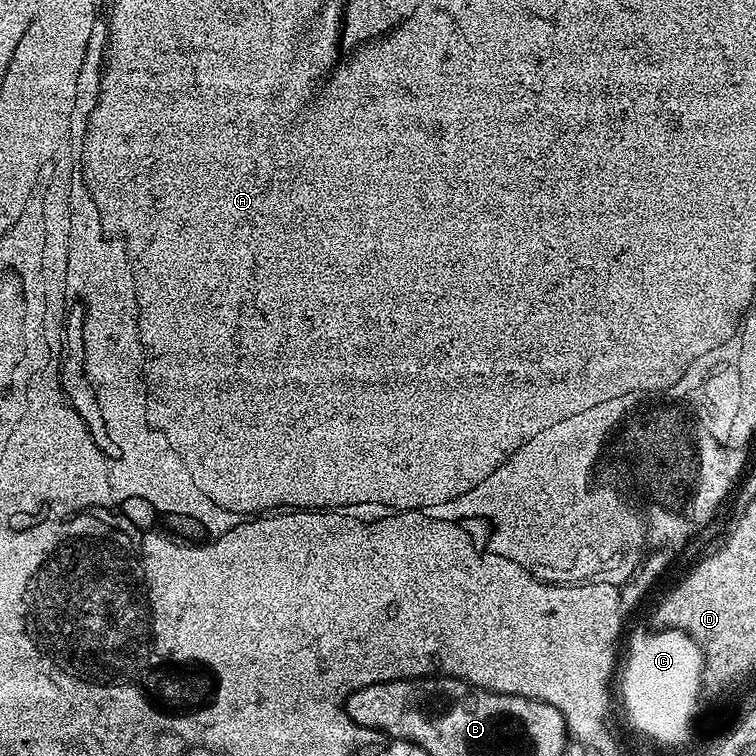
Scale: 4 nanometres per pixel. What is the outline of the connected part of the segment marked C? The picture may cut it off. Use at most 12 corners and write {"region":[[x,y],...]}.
{"region":[[636,631],[629,722],[664,746],[693,737],[700,654],[682,631]]}

